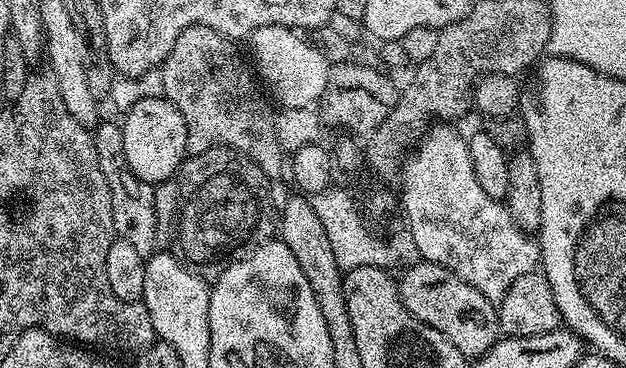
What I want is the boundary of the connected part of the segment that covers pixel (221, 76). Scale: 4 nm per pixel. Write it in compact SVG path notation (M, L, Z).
M195 26L183 30L179 38L175 38L175 46L171 46L171 54L167 54L160 66L165 92L163 96L172 102L179 114L183 114L183 122L189 135L187 149L192 155L198 156L212 148L233 148L251 162L255 162L255 166L259 166L259 170L263 170L265 176L276 178L281 172L281 167L284 164L286 167L287 160L279 146L279 138L275 138L275 108L263 95L250 65L241 61L237 47L238 45L228 36L220 36L210 28Z

